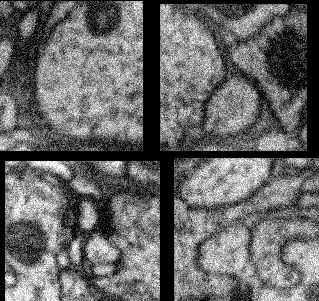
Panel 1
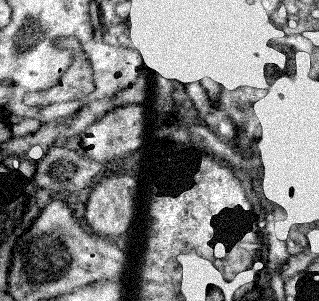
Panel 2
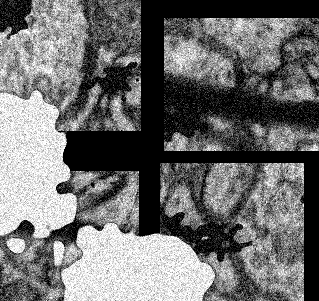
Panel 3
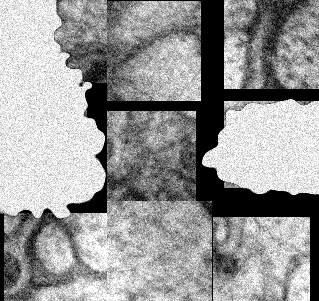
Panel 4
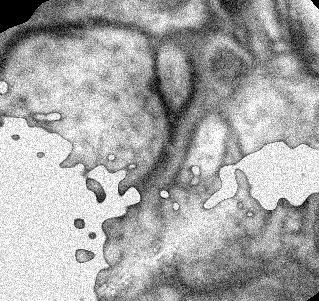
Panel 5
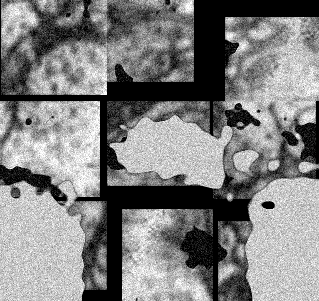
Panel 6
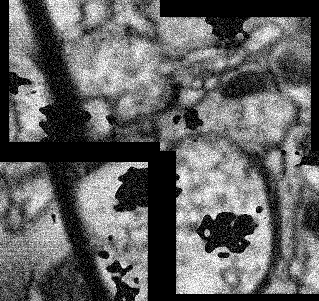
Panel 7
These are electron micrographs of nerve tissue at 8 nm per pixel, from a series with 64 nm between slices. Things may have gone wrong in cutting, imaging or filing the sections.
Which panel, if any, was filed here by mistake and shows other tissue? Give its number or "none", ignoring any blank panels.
none

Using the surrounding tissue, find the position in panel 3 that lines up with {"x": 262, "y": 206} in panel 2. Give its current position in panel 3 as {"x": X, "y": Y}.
{"x": 95, "y": 27}

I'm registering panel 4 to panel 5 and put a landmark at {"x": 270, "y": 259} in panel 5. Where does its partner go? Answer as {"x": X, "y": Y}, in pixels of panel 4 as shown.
{"x": 121, "y": 79}

